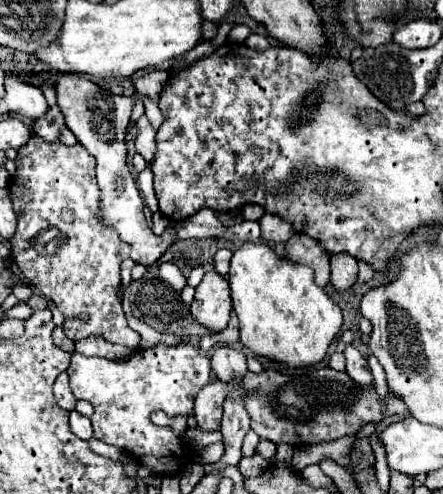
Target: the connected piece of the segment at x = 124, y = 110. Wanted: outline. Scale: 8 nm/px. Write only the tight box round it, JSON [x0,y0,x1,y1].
[55,75,169,267]

